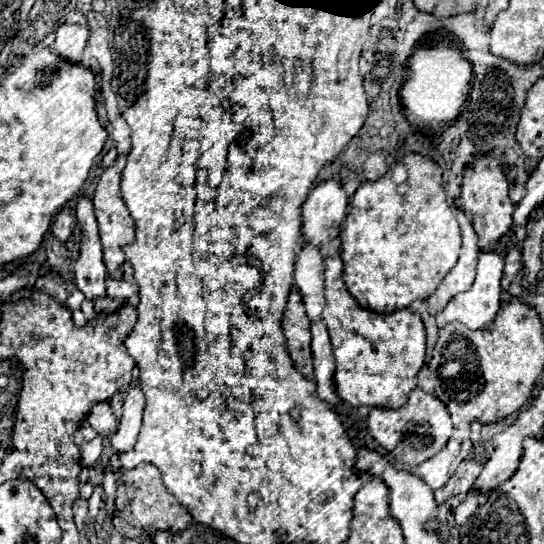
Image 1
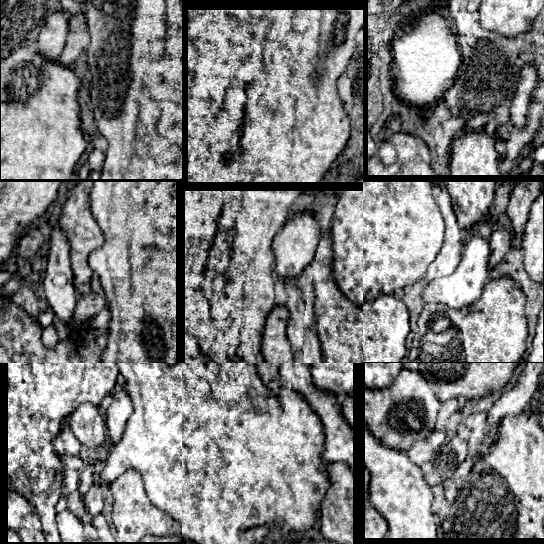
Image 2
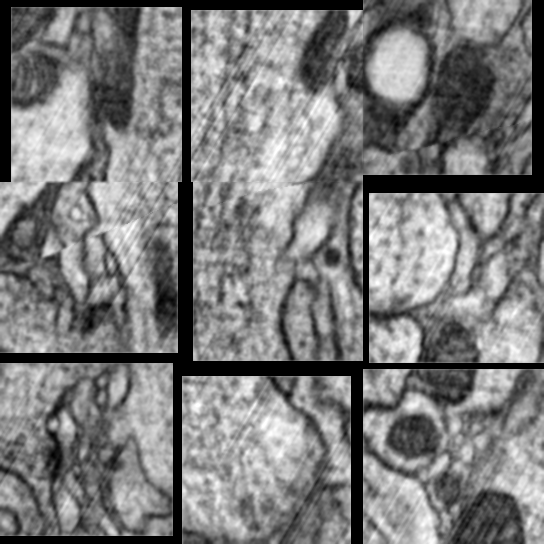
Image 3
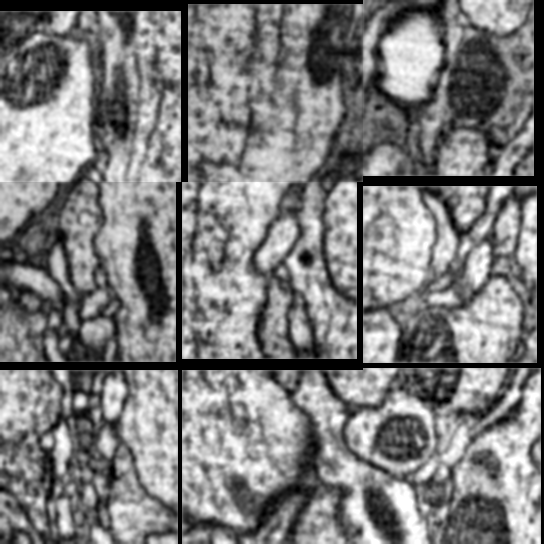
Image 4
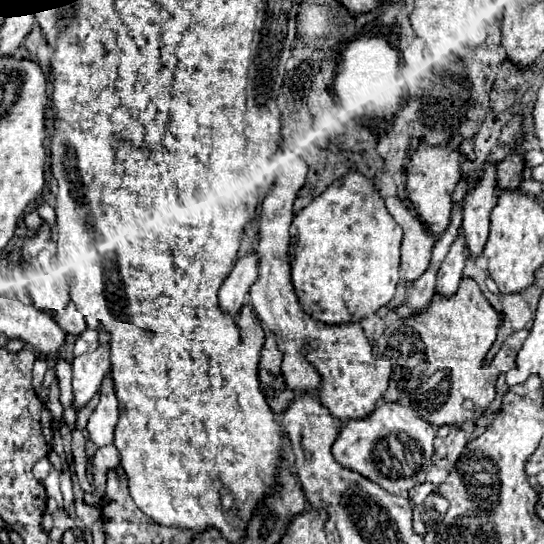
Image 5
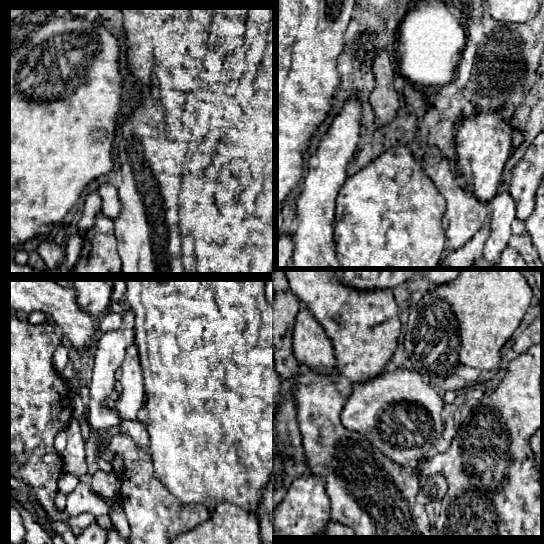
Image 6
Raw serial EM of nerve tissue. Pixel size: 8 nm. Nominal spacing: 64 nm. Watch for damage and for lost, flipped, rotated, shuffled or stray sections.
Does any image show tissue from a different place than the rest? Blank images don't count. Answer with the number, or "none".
none

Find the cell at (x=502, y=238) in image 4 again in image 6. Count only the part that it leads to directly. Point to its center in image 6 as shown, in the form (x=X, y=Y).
(x=527, y=176)

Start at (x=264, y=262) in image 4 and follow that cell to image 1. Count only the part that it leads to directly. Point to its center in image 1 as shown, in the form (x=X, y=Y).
(x=324, y=213)

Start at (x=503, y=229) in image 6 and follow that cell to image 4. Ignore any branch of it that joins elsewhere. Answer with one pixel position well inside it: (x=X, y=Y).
(x=478, y=262)

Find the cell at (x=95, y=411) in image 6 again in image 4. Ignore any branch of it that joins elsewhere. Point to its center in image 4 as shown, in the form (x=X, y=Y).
(x=94, y=333)

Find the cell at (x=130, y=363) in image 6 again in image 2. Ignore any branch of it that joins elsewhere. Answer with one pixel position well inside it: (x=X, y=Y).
(x=118, y=414)

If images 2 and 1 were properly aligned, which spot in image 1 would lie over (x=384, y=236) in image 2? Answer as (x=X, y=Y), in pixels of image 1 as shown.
(x=403, y=248)

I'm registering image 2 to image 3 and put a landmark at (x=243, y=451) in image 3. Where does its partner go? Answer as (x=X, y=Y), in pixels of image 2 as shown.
(x=232, y=452)

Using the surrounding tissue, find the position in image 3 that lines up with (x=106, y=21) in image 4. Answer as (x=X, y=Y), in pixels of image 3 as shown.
(x=108, y=21)

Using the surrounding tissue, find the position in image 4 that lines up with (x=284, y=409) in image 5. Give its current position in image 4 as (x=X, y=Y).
(x=296, y=390)

